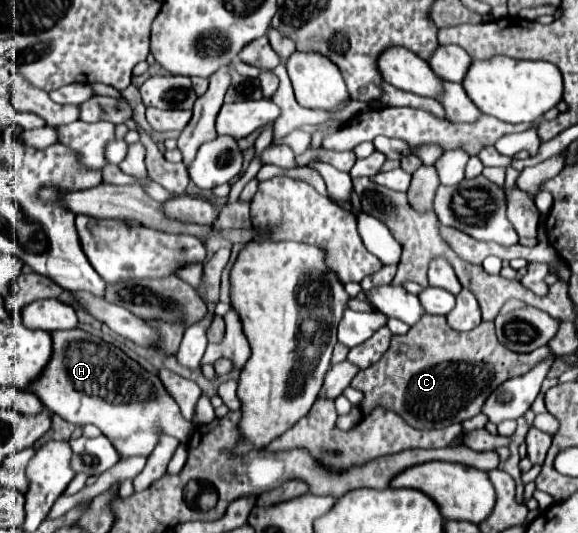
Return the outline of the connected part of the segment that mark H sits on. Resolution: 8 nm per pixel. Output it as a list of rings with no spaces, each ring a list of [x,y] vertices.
[[[80,328],[56,330],[52,332],[52,340],[54,354],[46,372],[34,380],[34,394],[54,414],[76,426],[98,426],[122,458],[150,456],[160,432],[180,442],[188,440],[194,426],[182,418],[178,404],[158,376],[146,372],[116,346]]]

